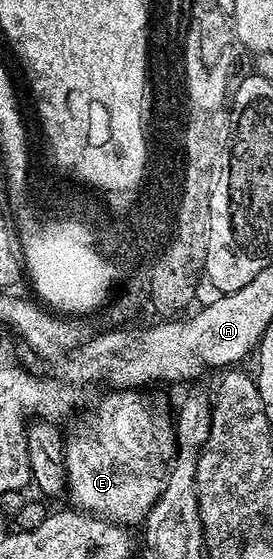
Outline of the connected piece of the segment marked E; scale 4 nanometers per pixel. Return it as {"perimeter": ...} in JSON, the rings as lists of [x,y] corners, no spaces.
{"perimeter":[[[114,390],[112,394],[105,398],[93,412],[88,412],[72,428],[72,433],[67,434],[64,441],[64,475],[66,477],[66,496],[72,499],[77,509],[94,516],[102,516],[106,520],[115,520],[118,524],[125,526],[139,525],[147,516],[149,510],[158,502],[158,498],[164,489],[164,482],[168,479],[168,470],[173,460],[176,459],[176,426],[173,413],[168,413],[168,408],[160,400],[155,400],[152,396],[143,396],[140,390]]]}

